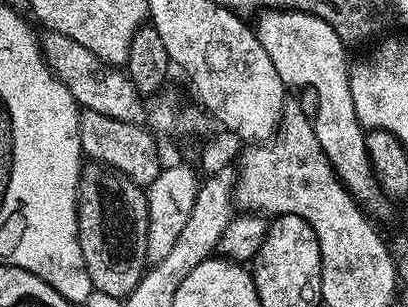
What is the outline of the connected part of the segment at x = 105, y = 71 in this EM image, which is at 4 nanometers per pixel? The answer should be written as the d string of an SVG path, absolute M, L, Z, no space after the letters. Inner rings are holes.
M43 30L40 35L42 56L54 70L54 75L72 93L79 108L104 113L108 117L116 117L118 121L145 124L147 100L136 89L129 75L121 66L106 63L92 49L84 49L80 41L72 41L64 33Z

